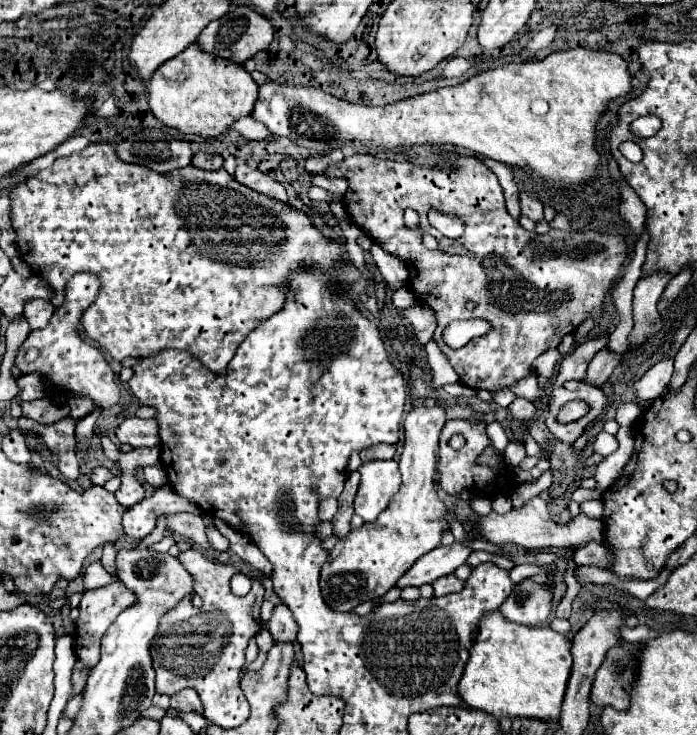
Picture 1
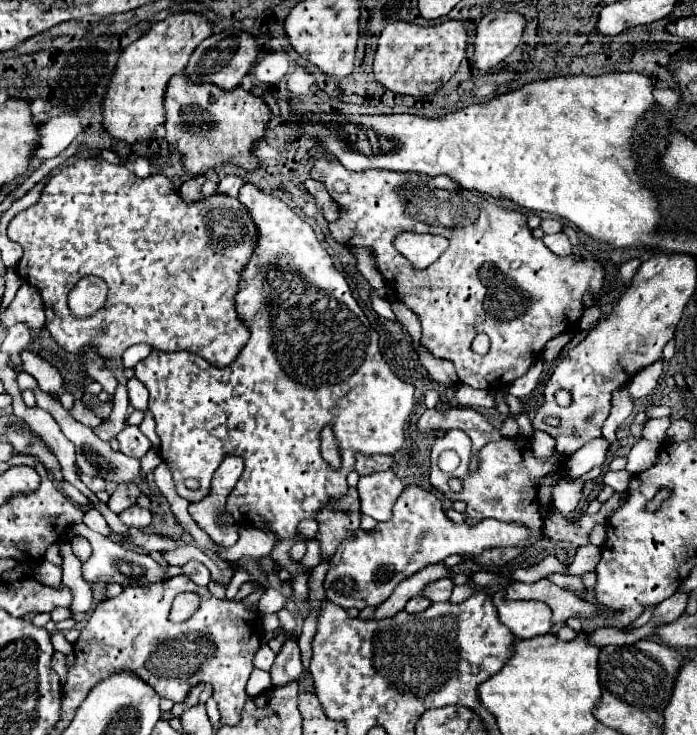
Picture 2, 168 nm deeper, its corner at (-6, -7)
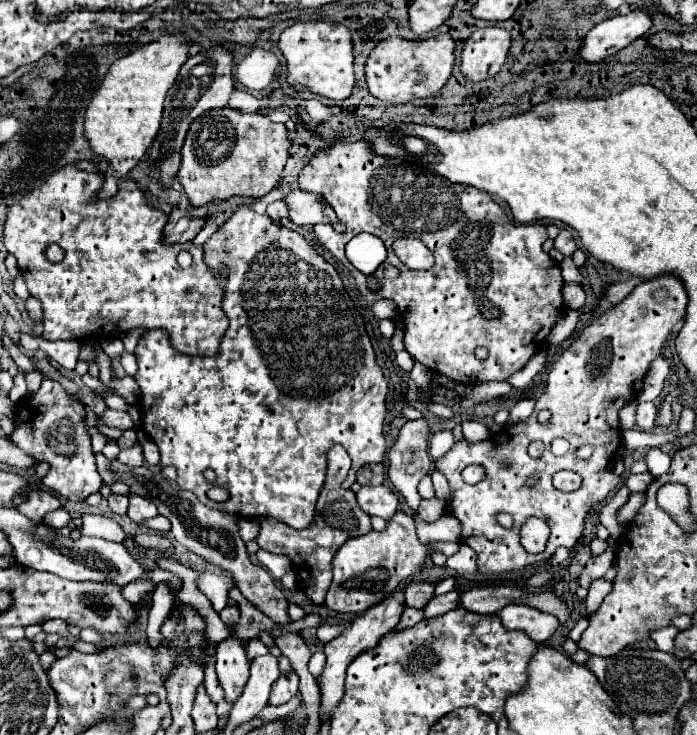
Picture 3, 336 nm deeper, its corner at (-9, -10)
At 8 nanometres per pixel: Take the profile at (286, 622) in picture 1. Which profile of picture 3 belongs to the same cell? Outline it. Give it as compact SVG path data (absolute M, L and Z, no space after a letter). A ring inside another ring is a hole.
M282 675L274 685L272 685L272 695L270 695L270 705L284 705L288 703L294 695L298 693L298 675Z

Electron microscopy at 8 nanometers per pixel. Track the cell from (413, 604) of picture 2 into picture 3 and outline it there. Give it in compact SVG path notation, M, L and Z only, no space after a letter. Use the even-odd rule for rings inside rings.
M406 607L406 609L404 609L404 613L402 613L402 617L400 617L400 621L398 621L398 625L394 627L394 631L410 629L410 627L414 627L414 625L416 625L416 623L420 623L420 621L422 621L422 611L420 611L420 609Z

